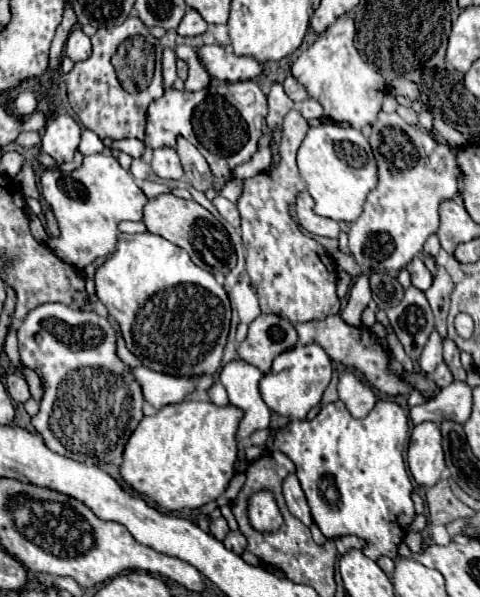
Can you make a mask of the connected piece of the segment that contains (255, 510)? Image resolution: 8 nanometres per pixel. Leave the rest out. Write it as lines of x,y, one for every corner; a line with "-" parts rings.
267,489
251,495
251,499
247,501
247,515
251,527
263,533
279,531
279,527
283,525
283,515
279,511
279,505
275,503
275,495
271,495
271,491

